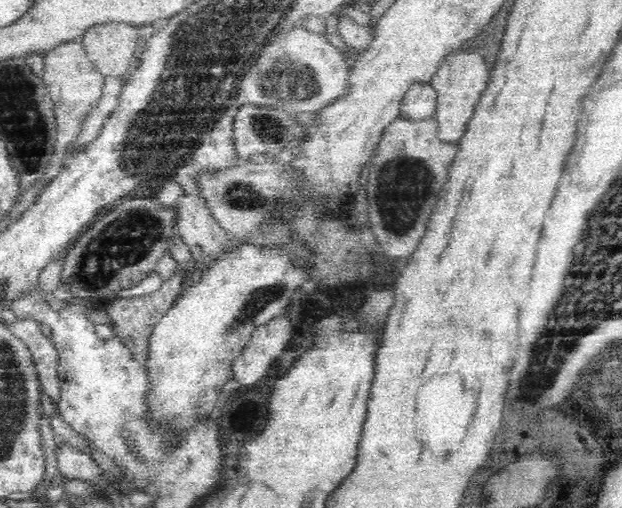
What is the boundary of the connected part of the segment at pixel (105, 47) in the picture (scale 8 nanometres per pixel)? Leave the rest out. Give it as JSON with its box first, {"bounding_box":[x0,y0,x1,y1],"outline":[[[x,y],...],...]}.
{"bounding_box":[81,21,142,76],"outline":[[[109,21],[109,23],[93,23],[81,35],[88,58],[93,62],[95,70],[105,76],[125,76],[129,70],[131,59],[138,56],[142,47],[139,36],[139,26]]]}

